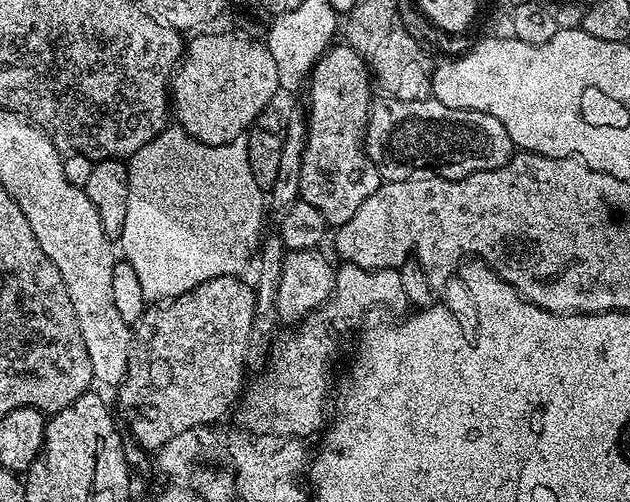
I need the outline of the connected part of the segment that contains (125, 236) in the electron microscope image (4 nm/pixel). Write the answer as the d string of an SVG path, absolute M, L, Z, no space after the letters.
M173 124L162 132L160 139L156 142L148 142L147 144L143 144L143 148L139 148L139 152L135 152L127 159L127 165L129 168L129 195L127 196L127 220L123 220L123 228L121 229L121 233L119 235L119 241L121 241L121 246L119 242L119 250L123 255L124 261L127 261L131 264L131 268L135 268L135 276L139 276L139 285L143 287L143 296L145 297L146 303L149 304L160 304L163 302L169 301L171 298L178 298L179 296L183 296L187 292L191 292L195 289L199 284L203 284L207 280L215 280L219 276L241 276L244 275L245 265L248 264L249 261L254 261L255 255L259 250L259 243L262 241L263 233L261 234L261 225L265 222L265 202L267 206L267 198L263 195L263 187L259 184L255 184L255 176L251 176L251 164L247 160L247 137L242 136L236 138L234 142L228 142L227 144L223 144L222 146L206 146L204 142L197 141L196 138L192 138L190 134L185 133L184 130L181 129L180 125Z

